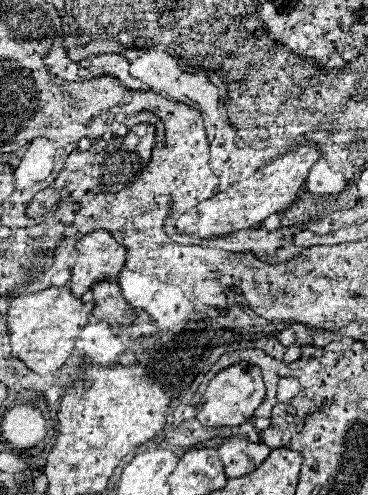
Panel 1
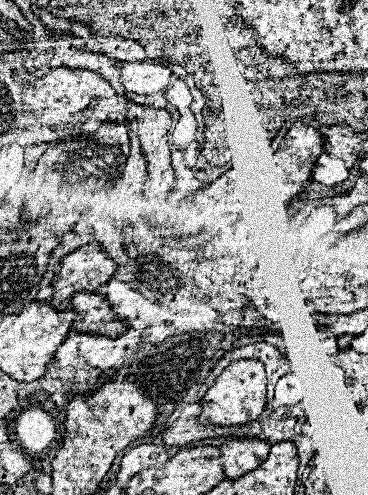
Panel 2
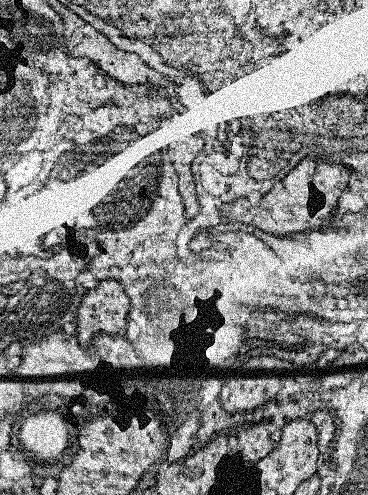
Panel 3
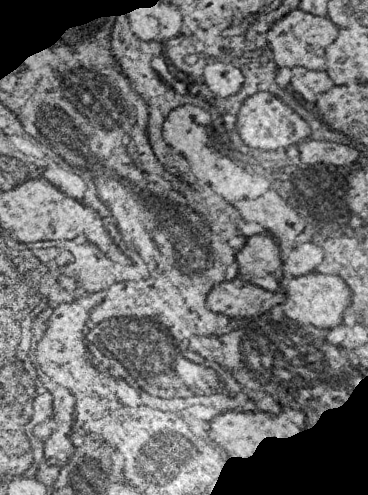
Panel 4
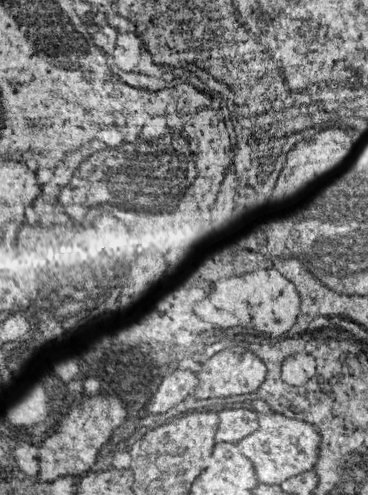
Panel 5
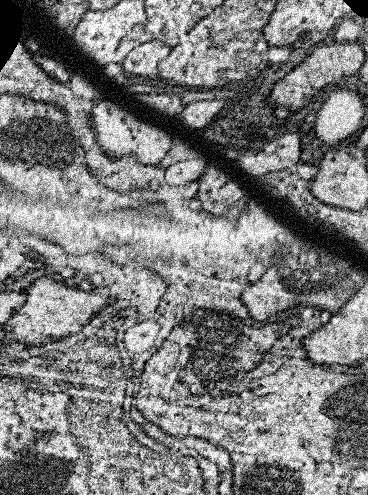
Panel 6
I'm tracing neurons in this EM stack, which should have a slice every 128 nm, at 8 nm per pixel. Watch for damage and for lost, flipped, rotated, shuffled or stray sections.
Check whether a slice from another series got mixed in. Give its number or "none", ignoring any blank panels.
none

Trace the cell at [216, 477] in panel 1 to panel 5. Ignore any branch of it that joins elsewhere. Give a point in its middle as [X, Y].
[165, 463]

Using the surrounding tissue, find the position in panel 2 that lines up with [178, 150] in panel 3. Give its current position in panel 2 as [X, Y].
[154, 122]

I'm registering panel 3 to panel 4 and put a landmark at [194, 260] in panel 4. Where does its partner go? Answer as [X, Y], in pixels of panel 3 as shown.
[165, 300]

